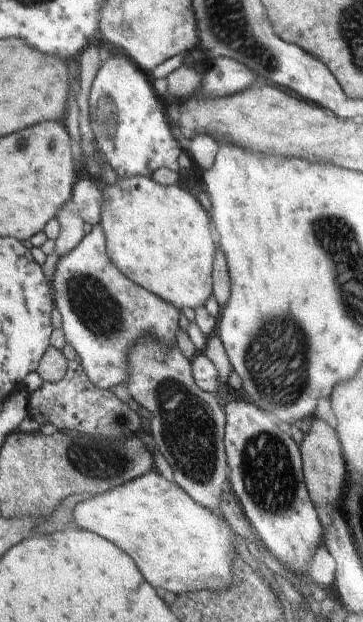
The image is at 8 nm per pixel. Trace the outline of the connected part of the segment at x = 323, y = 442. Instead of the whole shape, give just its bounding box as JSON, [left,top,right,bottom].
[300,418,345,510]

